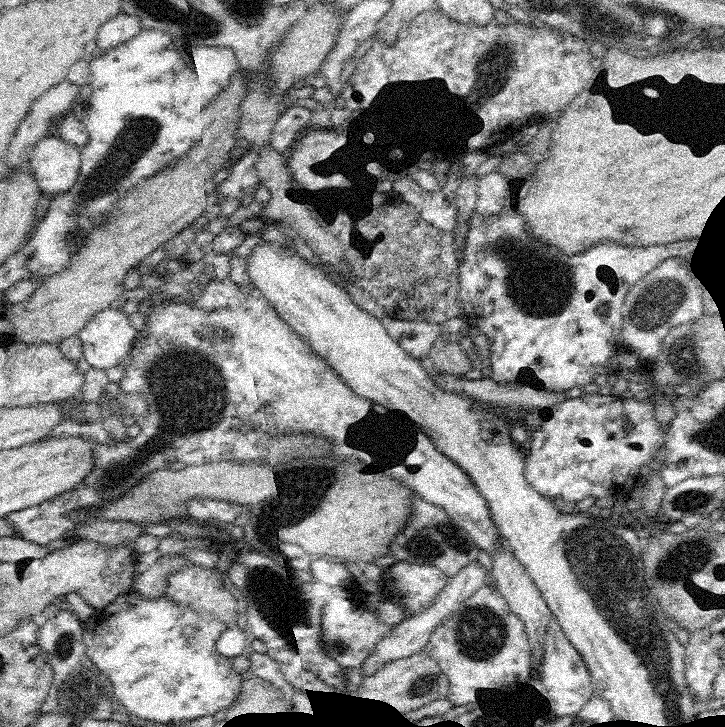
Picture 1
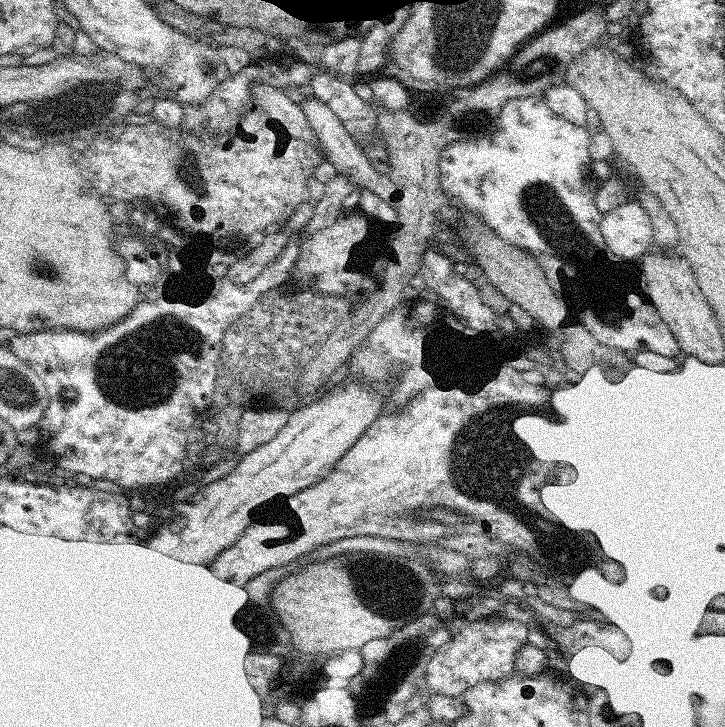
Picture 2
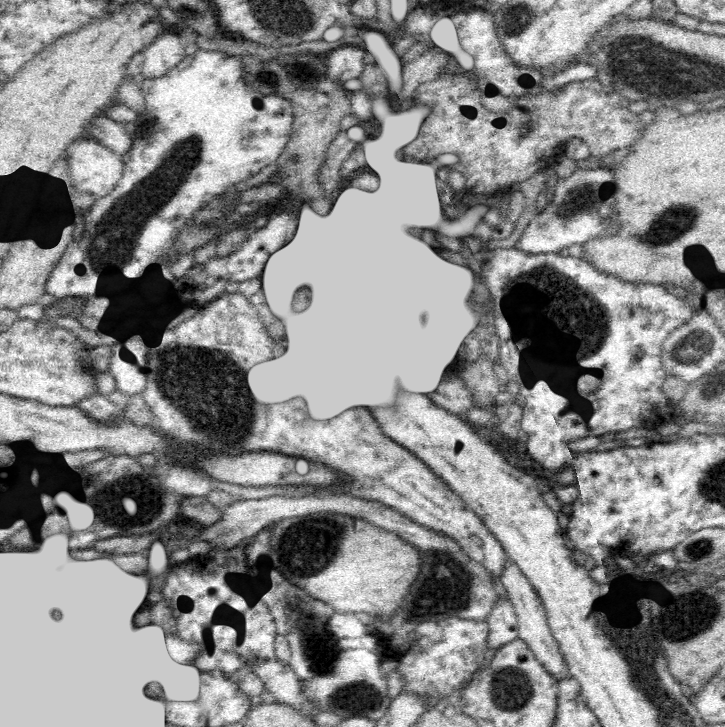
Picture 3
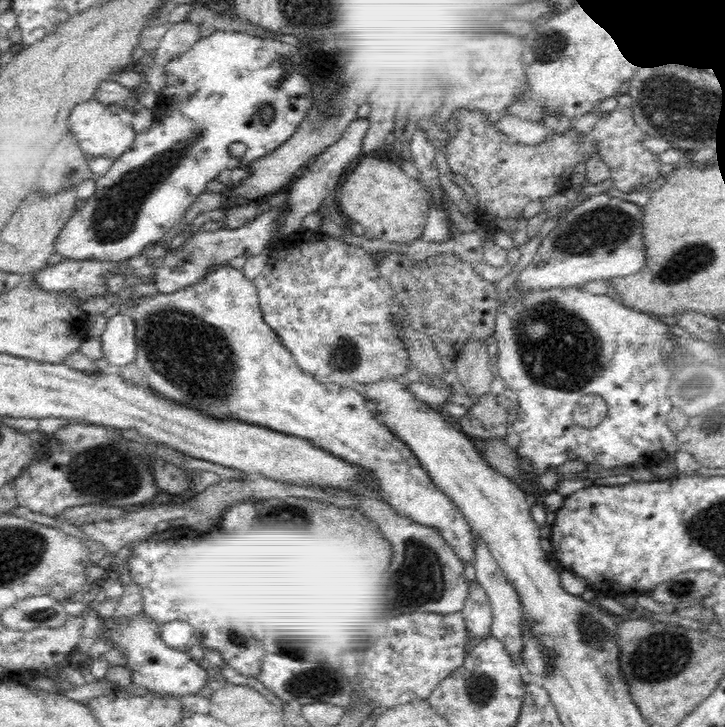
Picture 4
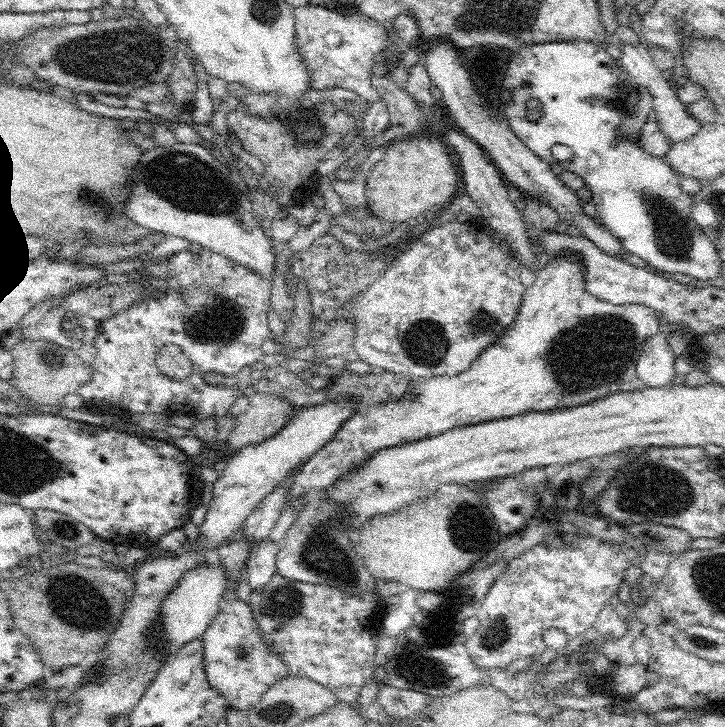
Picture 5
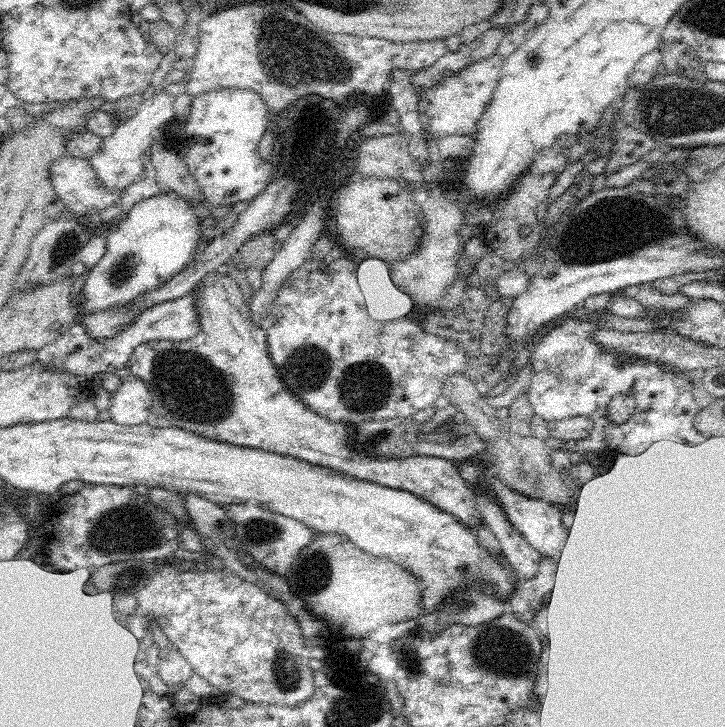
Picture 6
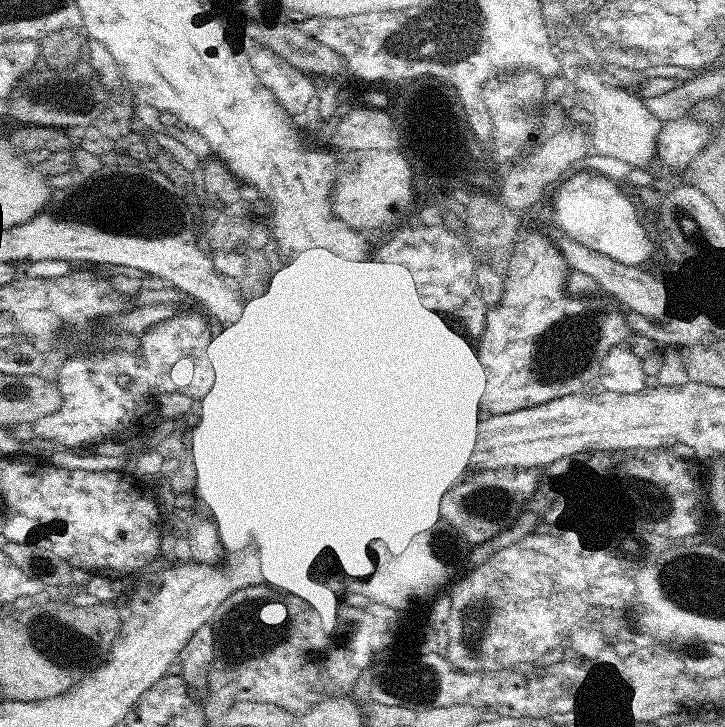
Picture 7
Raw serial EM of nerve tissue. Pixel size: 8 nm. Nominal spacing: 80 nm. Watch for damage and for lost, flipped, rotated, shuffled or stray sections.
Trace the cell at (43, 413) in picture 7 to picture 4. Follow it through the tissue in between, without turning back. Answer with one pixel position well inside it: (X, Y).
(722, 437)

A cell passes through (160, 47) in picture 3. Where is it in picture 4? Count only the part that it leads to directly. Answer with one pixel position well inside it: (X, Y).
(179, 39)

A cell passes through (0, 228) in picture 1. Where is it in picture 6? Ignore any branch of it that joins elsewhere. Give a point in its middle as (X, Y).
(37, 317)

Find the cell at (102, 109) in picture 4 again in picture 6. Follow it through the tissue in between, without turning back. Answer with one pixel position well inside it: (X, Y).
(74, 179)

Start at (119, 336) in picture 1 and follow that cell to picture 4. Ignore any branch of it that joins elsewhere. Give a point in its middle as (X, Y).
(118, 342)

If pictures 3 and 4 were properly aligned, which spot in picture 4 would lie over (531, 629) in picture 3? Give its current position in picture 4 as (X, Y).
(503, 631)

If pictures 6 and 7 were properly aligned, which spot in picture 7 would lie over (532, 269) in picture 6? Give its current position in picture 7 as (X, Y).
(213, 245)

